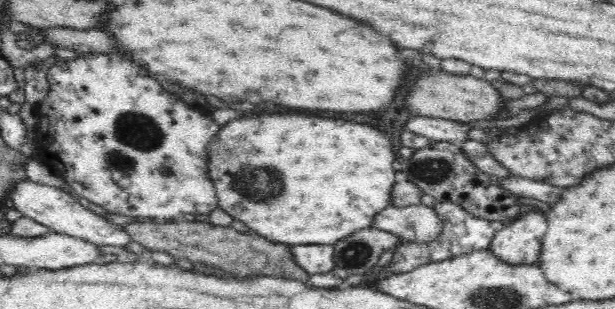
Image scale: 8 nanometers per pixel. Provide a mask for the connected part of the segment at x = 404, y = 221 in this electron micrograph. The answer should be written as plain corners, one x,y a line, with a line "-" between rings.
425,205
399,208
388,206
374,226
398,236
407,243
426,245
439,240
444,233
444,220
434,209

